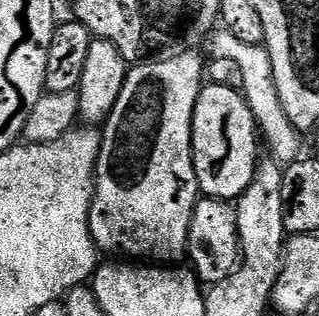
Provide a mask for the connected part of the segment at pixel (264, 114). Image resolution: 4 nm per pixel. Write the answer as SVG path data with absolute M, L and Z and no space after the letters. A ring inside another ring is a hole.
M226 32L217 33L211 42L212 52L210 54L212 58L229 58L241 66L248 107L252 109L253 114L258 119L258 130L266 141L267 149L268 146L272 149L271 157L281 164L291 164L297 161L302 154L300 151L302 134L301 131L294 128L294 124L290 124L290 120L282 108L282 100L278 100L274 72L267 49L264 46L242 44L242 40L236 39L235 36L230 36Z

